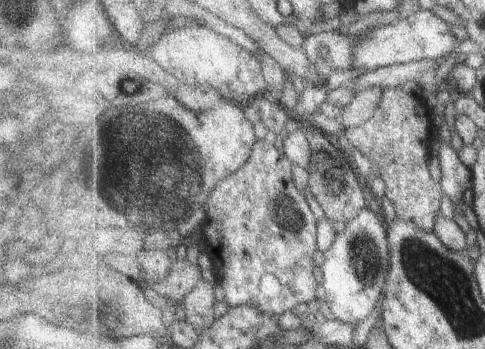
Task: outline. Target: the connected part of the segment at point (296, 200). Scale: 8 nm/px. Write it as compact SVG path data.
M260 139L248 162L214 188L209 205L205 206L205 220L197 225L205 249L205 263L211 266L218 283L225 289L230 307L250 304L260 308L260 312L281 315L289 314L296 306L310 303L319 297L321 284L316 282L314 276L314 268L318 266L314 263L314 254L320 251L321 222L314 217L306 196L296 188L292 165L291 157L283 151L280 143L271 144Z

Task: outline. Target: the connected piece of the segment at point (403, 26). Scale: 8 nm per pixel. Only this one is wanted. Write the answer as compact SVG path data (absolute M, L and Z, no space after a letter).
M422 9L411 17L401 18L397 24L375 26L366 38L356 44L356 68L374 71L384 66L421 61L425 58L449 57L456 52L461 41L452 33L452 24L438 16L436 9Z

